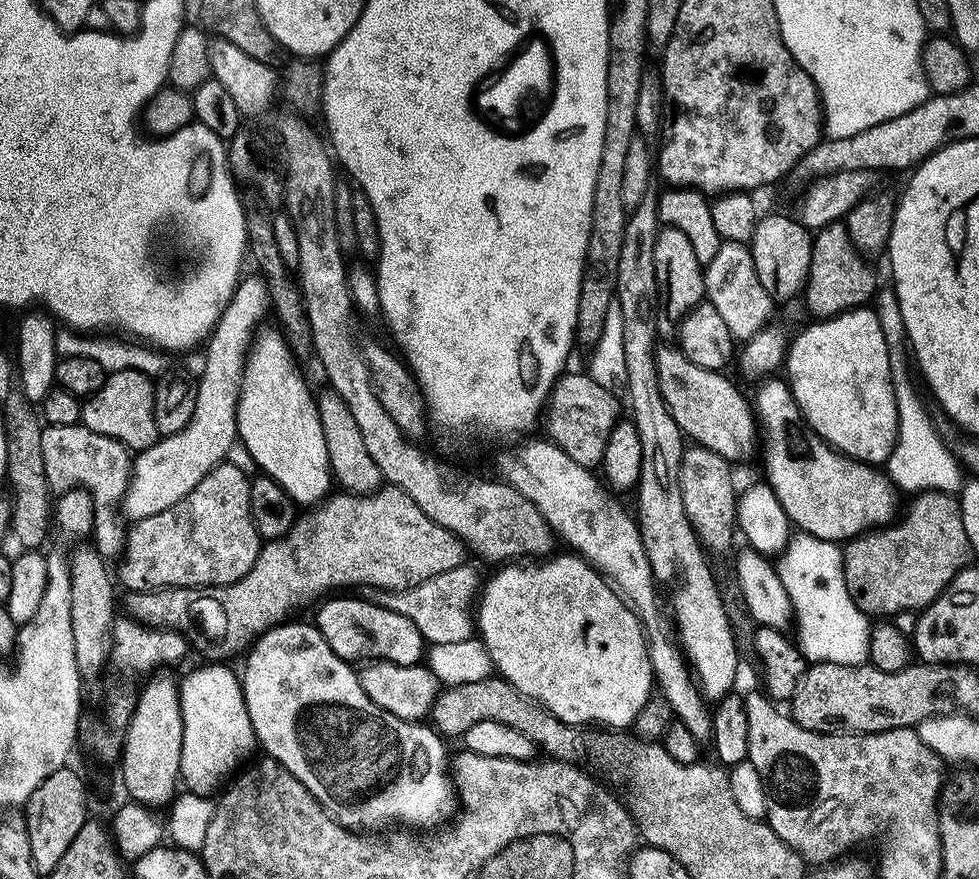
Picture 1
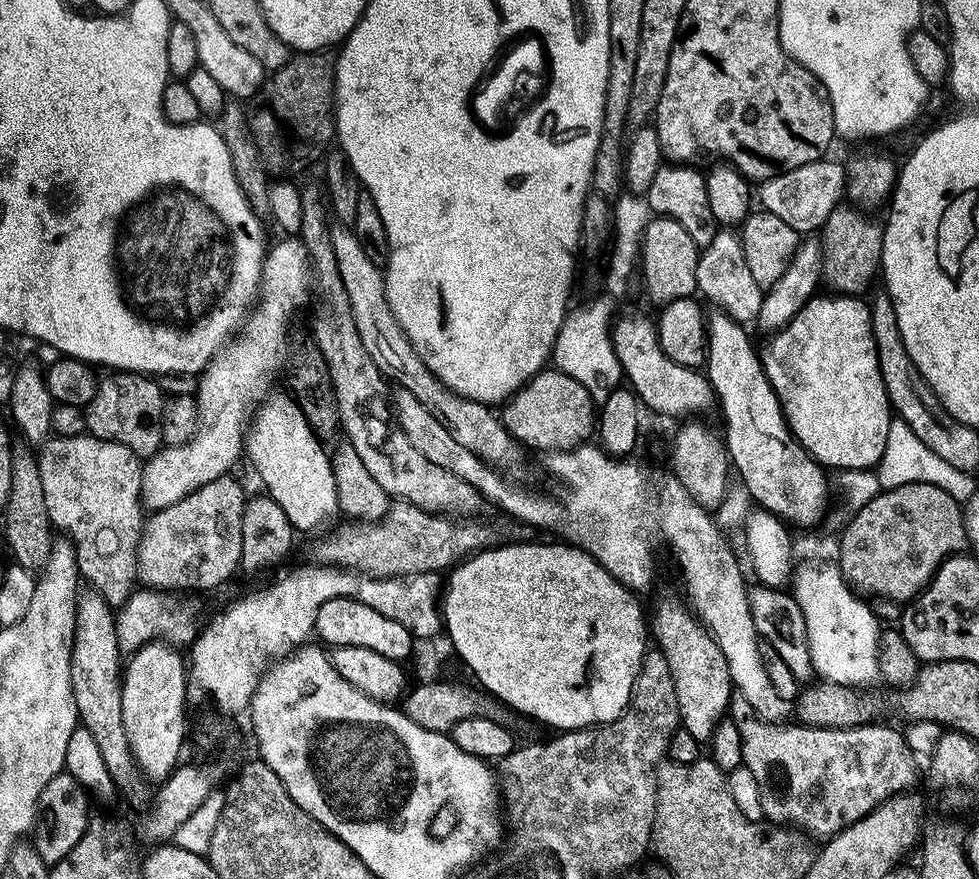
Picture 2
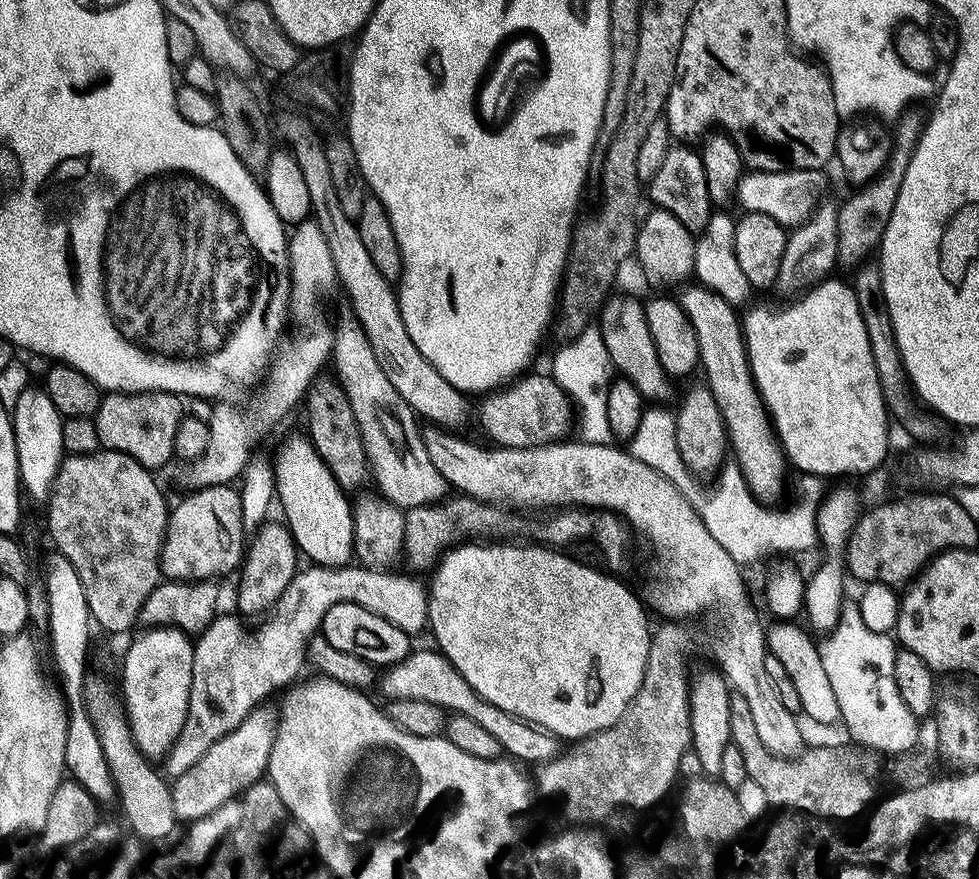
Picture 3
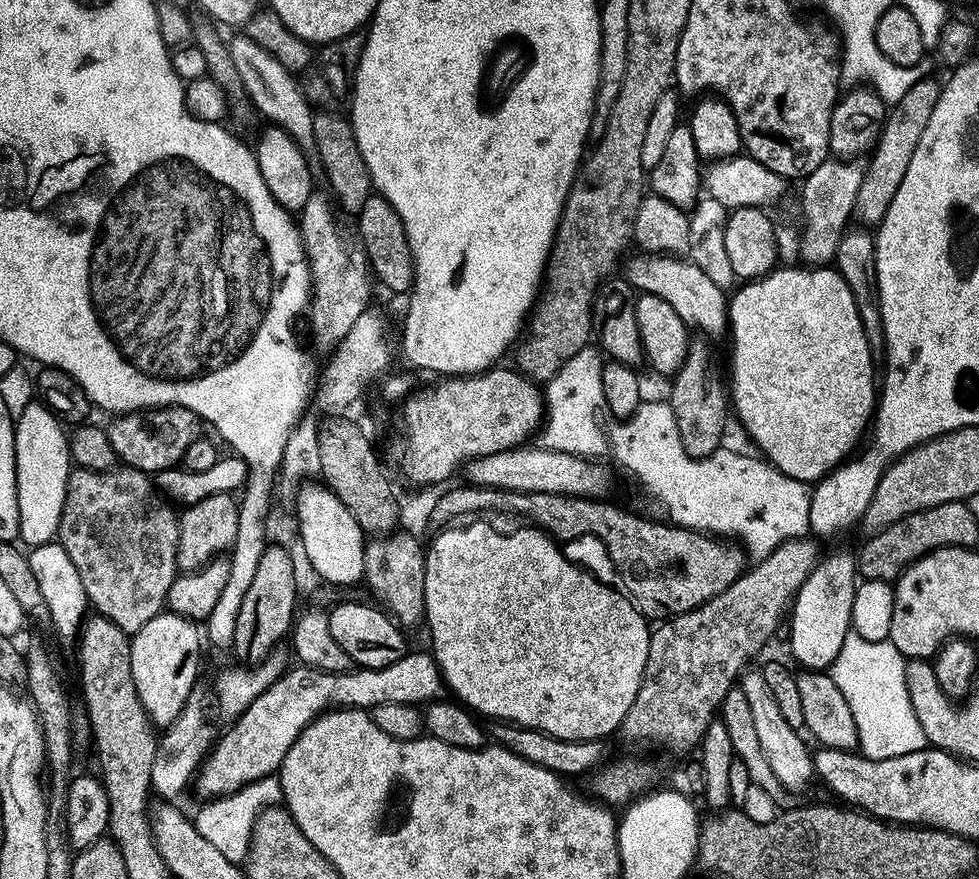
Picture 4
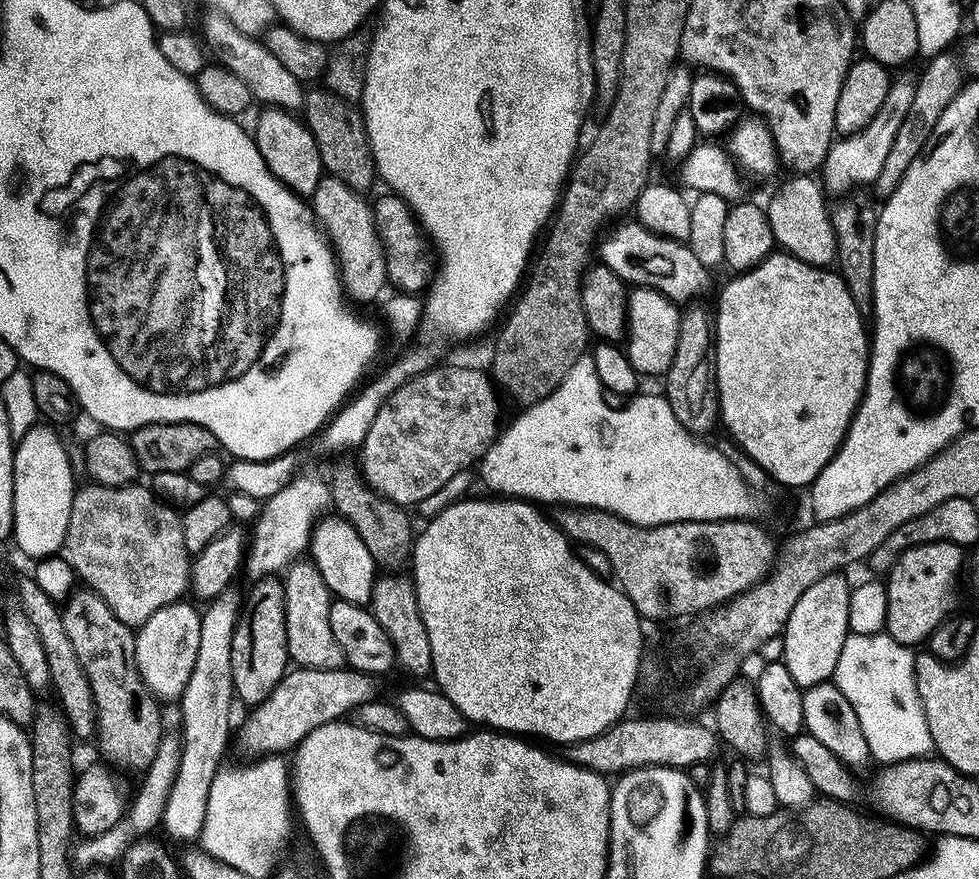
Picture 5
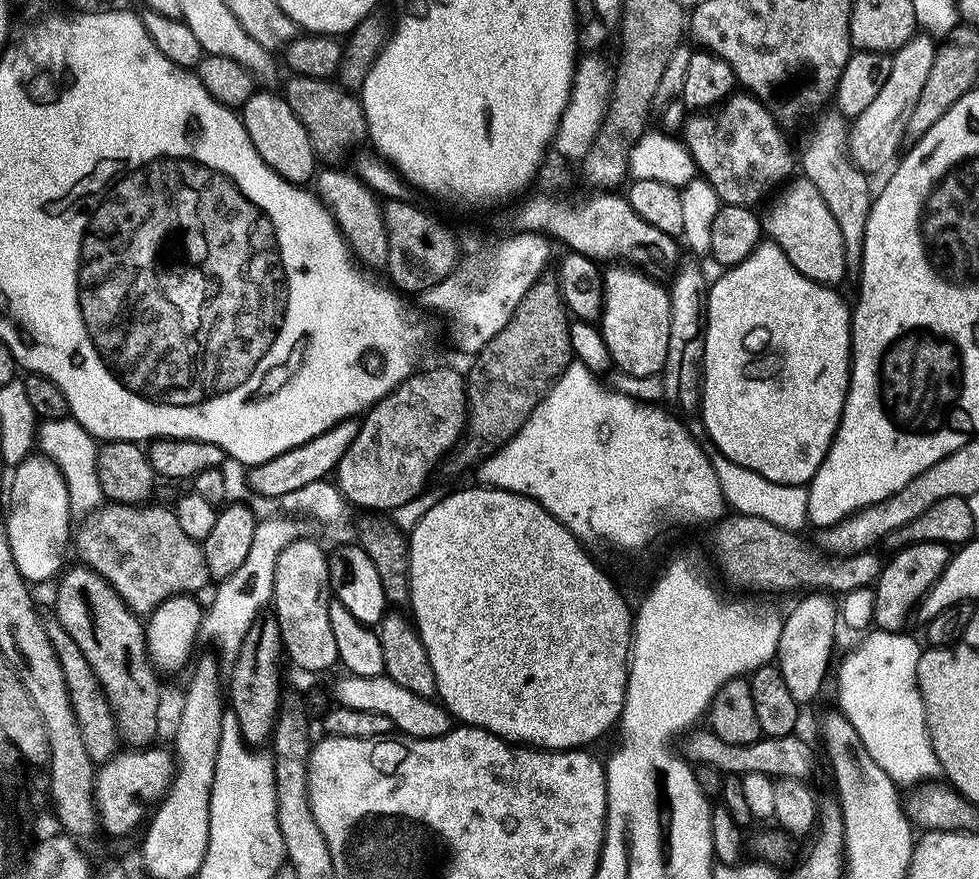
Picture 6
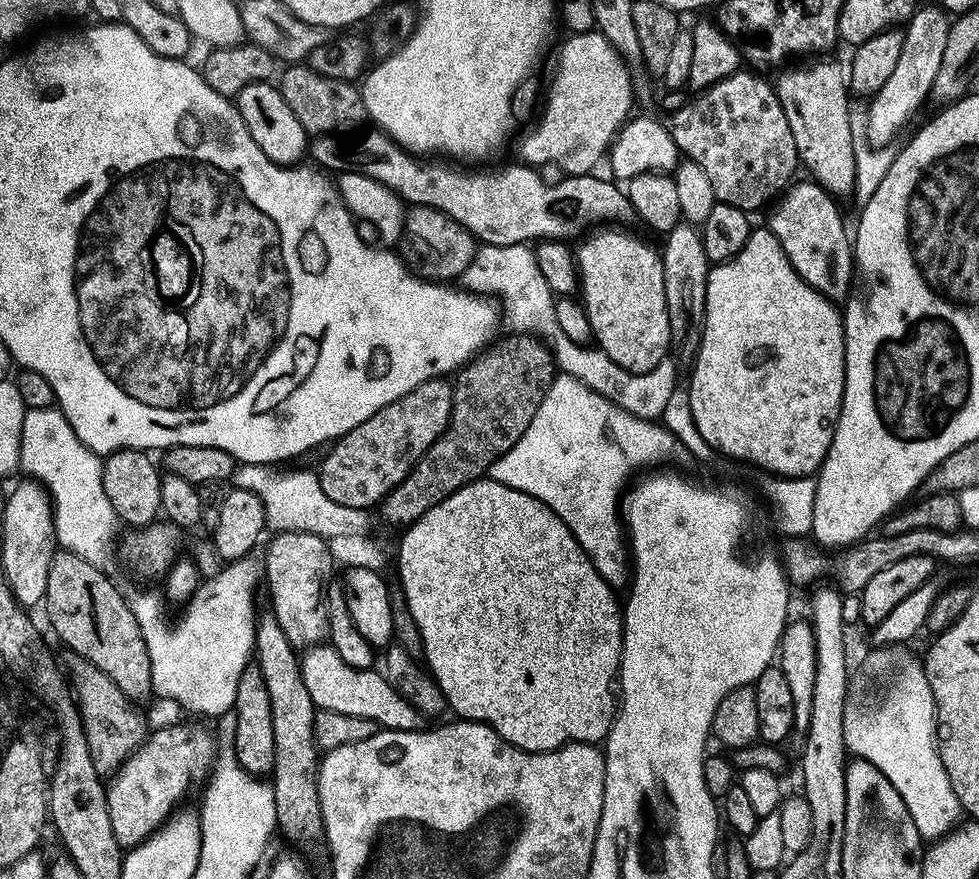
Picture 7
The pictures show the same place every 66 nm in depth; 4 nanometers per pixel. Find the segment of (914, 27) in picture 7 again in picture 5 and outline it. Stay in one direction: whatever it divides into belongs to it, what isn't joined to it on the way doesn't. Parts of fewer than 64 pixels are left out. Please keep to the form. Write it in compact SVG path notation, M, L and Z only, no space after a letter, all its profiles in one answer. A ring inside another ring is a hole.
M895 79L886 94L886 100L873 119L864 129L846 137L833 141L820 167L820 182L829 194L837 196L849 193L853 188L868 184L873 185L882 165L886 162L887 152L890 151L894 136L902 124L902 119L910 110L911 99L914 96L915 85L910 81ZM822 174L822 176L821 176Z

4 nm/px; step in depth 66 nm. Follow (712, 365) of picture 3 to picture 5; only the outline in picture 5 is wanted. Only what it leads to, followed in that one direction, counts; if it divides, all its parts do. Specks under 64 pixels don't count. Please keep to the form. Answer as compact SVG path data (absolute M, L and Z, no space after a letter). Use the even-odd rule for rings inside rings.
M630 220L620 225L598 248L601 263L608 266L625 285L658 290L662 295L670 298L677 304L684 304L698 298L710 284L710 270L702 266L694 252L687 243L678 240L667 239L665 236L656 235L647 231L639 221Z

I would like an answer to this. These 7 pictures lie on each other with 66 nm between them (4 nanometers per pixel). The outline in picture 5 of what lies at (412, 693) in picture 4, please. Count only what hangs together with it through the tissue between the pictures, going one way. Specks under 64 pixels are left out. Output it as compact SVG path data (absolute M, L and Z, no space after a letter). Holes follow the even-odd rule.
M347 666L334 670L293 667L284 673L271 694L249 711L252 713L245 718L244 725L239 725L240 744L252 758L291 753L310 730L343 720L355 713L358 706L377 699L376 680L375 675Z

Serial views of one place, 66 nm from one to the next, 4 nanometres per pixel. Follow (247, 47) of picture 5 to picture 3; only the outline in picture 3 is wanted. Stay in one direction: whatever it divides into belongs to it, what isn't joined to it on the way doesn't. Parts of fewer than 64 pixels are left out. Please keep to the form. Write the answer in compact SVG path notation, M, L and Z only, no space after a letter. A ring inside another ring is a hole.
M282 112L274 118L275 133L287 143L285 144L298 162L299 170L310 191L312 218L315 220L329 246L329 254L335 264L339 283L346 286L352 302L353 317L367 336L378 364L382 366L390 382L409 409L430 419L431 423L449 429L457 429L466 418L467 397L446 382L432 363L422 357L421 351L414 345L406 326L401 320L399 299L391 281L385 279L374 266L370 254L360 240L357 223L345 216L336 195L328 162L325 154L325 143L319 138L315 128L301 113Z

